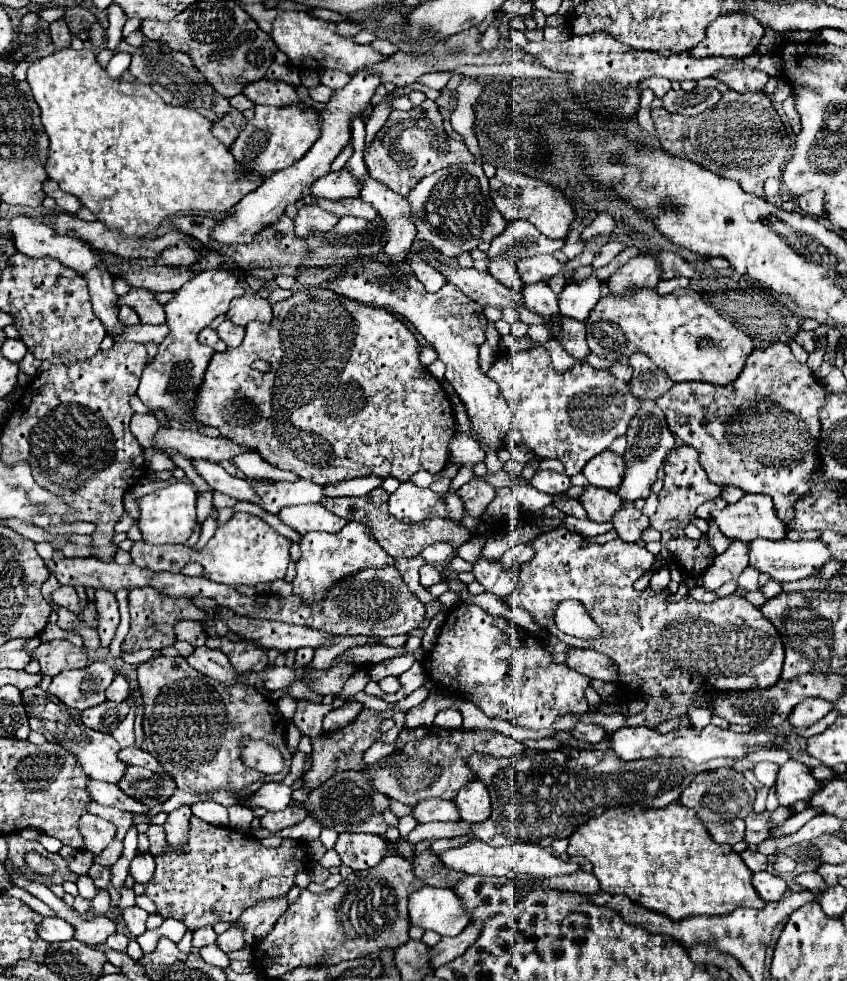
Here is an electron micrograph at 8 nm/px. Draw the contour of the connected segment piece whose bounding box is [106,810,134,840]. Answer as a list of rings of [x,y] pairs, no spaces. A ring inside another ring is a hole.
[[[116,810],[116,814],[108,812],[108,814],[106,814],[106,820],[110,820],[110,822],[116,824],[116,838],[118,838],[118,840],[122,840],[124,834],[126,834],[126,830],[134,824],[132,814],[128,814],[128,812],[120,812],[120,810]]]

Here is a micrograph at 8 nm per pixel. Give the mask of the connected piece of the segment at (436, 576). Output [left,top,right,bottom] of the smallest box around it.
[420,564,442,588]

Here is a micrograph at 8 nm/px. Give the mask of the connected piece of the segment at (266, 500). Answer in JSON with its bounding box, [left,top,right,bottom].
[251,478,324,515]

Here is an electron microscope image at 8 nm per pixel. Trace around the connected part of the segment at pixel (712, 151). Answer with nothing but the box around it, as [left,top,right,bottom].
[652,90,788,196]

